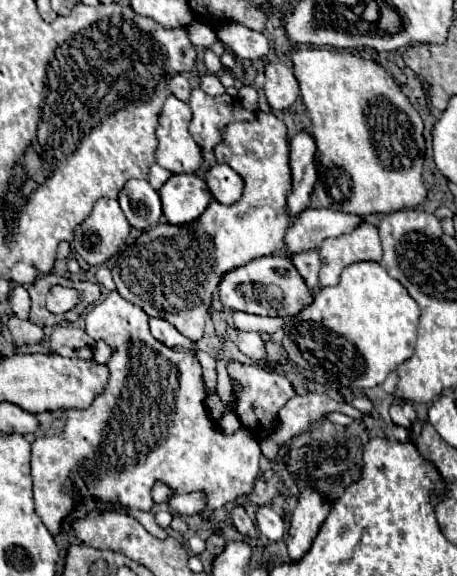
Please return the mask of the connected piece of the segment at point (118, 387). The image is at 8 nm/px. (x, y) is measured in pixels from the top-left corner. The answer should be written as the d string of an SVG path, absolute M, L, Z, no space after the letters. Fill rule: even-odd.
M112 291L86 315L86 333L92 339L102 339L114 347L114 355L106 363L110 369L108 385L88 409L68 409L68 419L60 435L40 437L32 443L36 513L52 535L62 533L62 523L74 509L74 493L76 503L82 499L96 499L100 503L112 503L114 507L140 509L140 489L152 489L152 485L160 481L180 495L200 491L206 497L202 519L208 519L212 511L224 507L226 503L234 503L238 497L252 493L262 457L260 445L246 431L238 431L228 437L216 429L216 423L208 417L206 407L202 407L202 367L194 353L170 349L156 341L148 329L148 315L140 311L140 307L122 299L118 291ZM76 471L78 489L74 489Z

